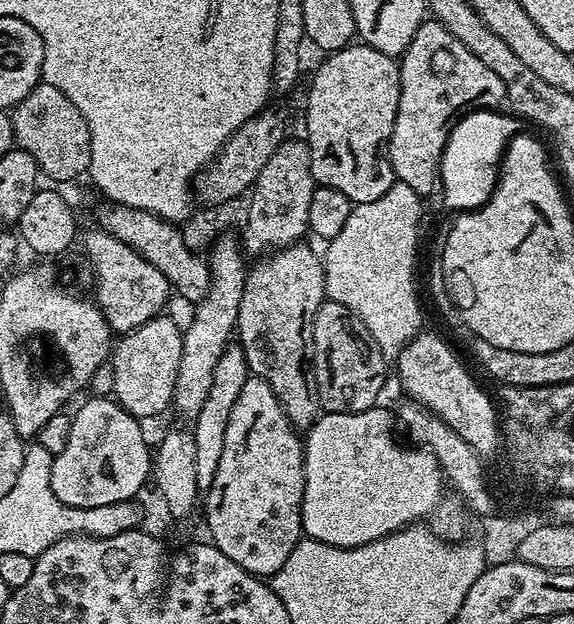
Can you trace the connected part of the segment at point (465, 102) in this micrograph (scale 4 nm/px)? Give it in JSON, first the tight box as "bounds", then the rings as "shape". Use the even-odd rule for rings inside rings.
{"bounds":[388,18,505,198],"shape":[[[431,18],[418,26],[418,34],[414,34],[398,63],[400,97],[394,130],[388,139],[388,161],[399,183],[428,198],[441,187],[444,148],[456,124],[472,112],[499,109],[505,103],[504,87],[498,74],[482,66],[446,26]]]}

